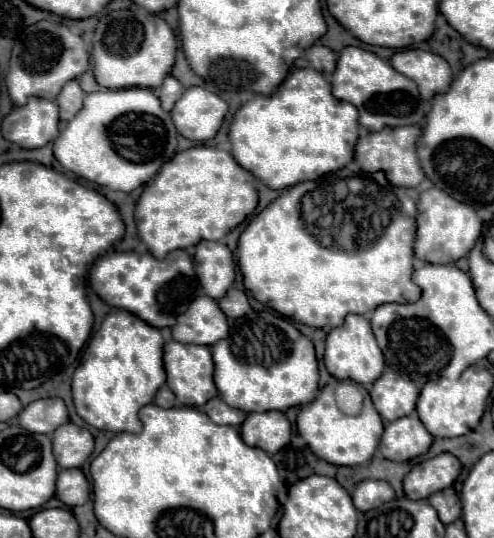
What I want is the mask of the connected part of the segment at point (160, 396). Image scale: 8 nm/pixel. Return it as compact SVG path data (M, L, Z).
M162 385L160 391L156 393L154 403L156 403L158 407L174 407L174 405L176 405L176 395L168 389L168 385Z

